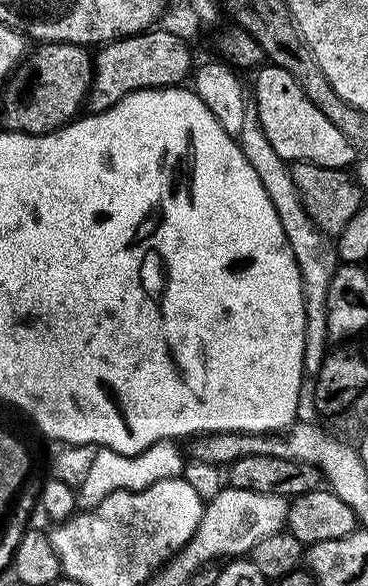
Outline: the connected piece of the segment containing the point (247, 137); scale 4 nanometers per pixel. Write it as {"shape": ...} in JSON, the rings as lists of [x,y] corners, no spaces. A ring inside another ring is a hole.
{"shape":[[[255,102],[246,105],[246,121],[242,121],[242,133],[238,142],[246,161],[250,161],[250,169],[258,173],[258,181],[262,181],[262,189],[266,189],[266,197],[270,197],[270,205],[274,205],[274,213],[278,213],[278,221],[282,221],[282,233],[286,233],[286,241],[294,253],[294,261],[300,270],[302,293],[304,294],[304,377],[314,381],[322,369],[322,361],[330,347],[328,326],[326,325],[326,293],[330,293],[330,281],[336,276],[338,256],[336,244],[327,235],[323,235],[314,225],[314,221],[306,213],[300,200],[298,189],[294,185],[292,168],[278,153],[274,153],[274,145],[266,137],[260,124]]]}

